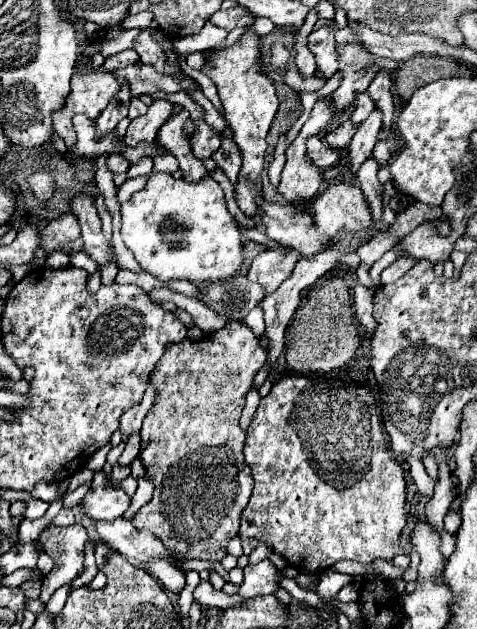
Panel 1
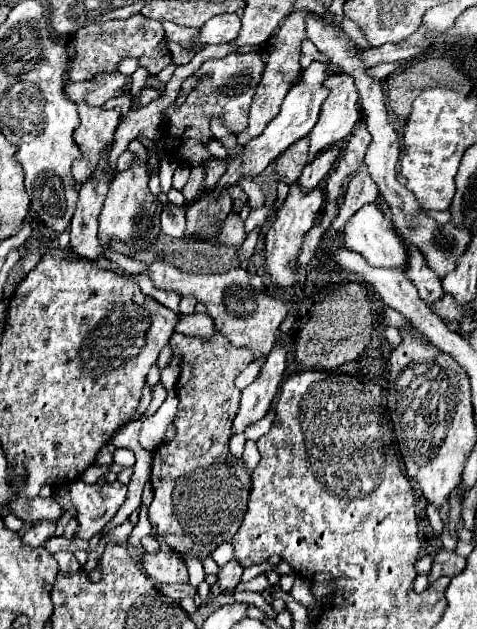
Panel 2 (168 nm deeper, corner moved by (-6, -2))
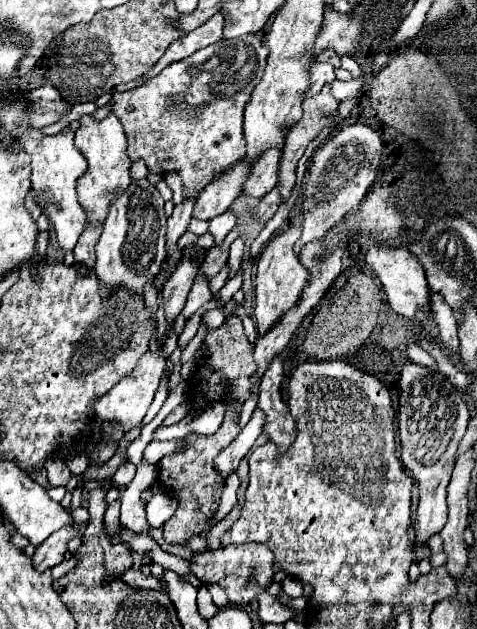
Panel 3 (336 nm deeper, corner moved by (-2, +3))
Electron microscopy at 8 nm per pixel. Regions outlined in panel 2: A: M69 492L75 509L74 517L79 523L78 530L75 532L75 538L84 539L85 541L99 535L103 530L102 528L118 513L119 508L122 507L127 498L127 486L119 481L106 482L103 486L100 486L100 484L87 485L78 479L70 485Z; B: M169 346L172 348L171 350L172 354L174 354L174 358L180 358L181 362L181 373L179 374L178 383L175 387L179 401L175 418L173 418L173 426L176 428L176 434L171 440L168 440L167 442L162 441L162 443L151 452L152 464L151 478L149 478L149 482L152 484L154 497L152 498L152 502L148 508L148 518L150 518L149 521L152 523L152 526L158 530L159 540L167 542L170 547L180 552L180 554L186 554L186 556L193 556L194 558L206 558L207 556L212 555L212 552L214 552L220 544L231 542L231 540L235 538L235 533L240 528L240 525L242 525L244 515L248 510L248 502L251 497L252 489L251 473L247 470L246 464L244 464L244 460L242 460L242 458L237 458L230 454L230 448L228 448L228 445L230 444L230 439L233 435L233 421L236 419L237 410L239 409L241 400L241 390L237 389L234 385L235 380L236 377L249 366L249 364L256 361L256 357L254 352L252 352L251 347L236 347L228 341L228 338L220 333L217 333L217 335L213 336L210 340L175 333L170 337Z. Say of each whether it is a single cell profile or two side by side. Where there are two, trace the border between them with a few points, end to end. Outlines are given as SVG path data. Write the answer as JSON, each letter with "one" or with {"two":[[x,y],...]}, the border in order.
{"A":"one","B":"one"}

